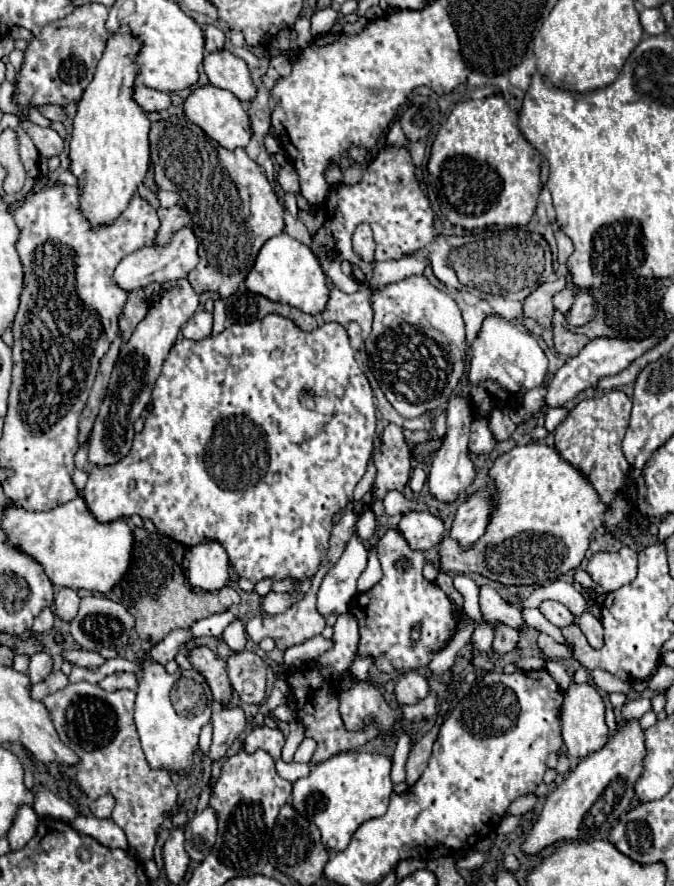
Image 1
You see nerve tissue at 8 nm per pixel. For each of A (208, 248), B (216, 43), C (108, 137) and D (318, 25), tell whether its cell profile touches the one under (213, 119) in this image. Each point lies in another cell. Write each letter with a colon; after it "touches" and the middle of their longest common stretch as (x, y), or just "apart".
A: touches (210, 136)
B: apart
C: apart
D: apart

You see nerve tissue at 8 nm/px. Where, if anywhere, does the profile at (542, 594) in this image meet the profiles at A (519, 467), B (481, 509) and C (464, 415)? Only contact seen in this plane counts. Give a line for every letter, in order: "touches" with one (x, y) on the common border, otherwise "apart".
A: touches (548, 581)
B: apart
C: apart

